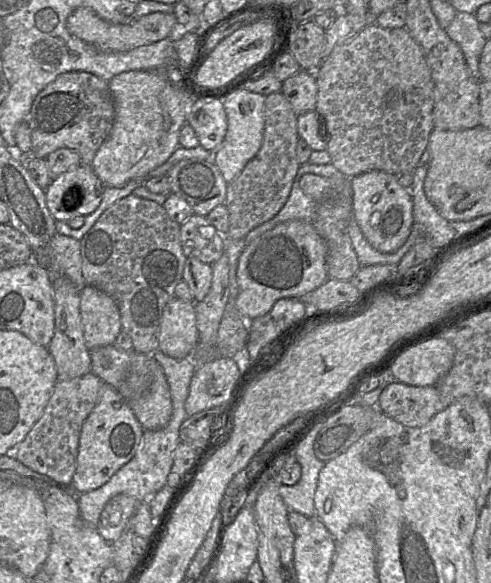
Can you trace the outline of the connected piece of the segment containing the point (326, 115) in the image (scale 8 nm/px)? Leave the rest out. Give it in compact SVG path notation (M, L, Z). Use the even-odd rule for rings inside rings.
M369 23L348 42L335 47L314 73L317 83L315 111L327 132L331 164L347 178L373 170L391 174L414 172L434 129L434 93L423 51L406 27L389 29Z

